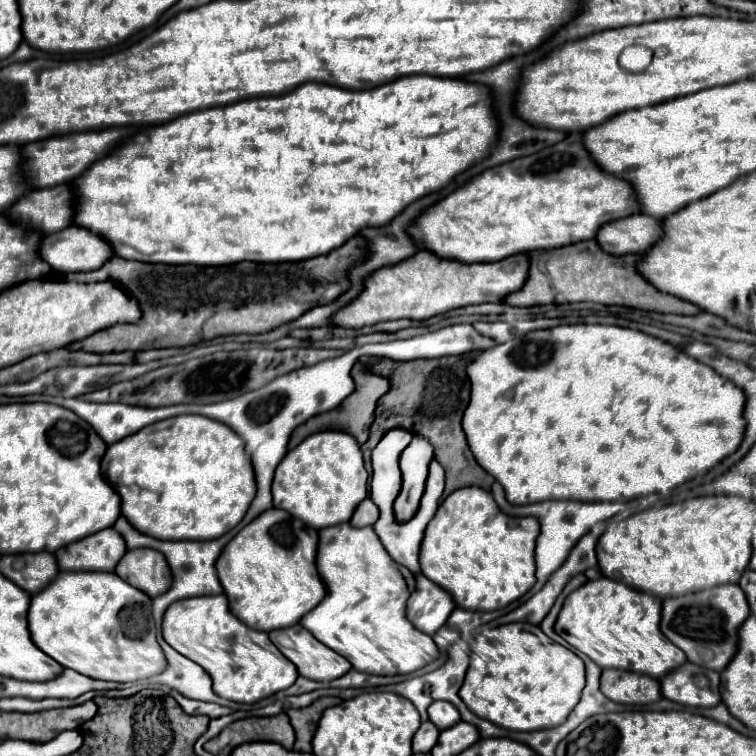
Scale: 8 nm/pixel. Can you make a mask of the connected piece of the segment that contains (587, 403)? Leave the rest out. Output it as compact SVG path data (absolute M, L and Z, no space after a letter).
M575 324L575 326L555 326L549 330L533 330L525 336L515 336L505 344L497 344L481 352L469 366L467 376L471 382L469 406L463 412L463 432L467 436L469 450L473 452L479 466L491 474L505 490L505 498L511 504L535 504L543 500L633 500L643 498L663 488L679 486L699 474L709 472L723 458L727 458L743 440L743 392L735 388L723 376L715 376L711 368L693 360L683 350L643 334L639 330L603 326L603 324Z

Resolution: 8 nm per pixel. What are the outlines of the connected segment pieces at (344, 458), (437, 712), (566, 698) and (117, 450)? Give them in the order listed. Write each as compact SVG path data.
M323 430L307 436L299 446L287 452L275 470L271 484L273 506L283 508L321 530L347 522L359 500L367 498L369 474L363 464L363 454L357 440L341 430Z
M433 702L429 706L429 720L439 730L445 730L445 728L451 728L455 722L459 722L461 716L459 716L459 710L451 702Z
M513 622L493 628L483 640L477 640L471 648L471 664L465 676L465 684L459 692L461 700L479 718L485 718L501 728L531 732L539 728L551 728L563 724L571 710L577 706L581 688L585 686L583 660L569 648L553 642L541 632L539 626L529 622Z
M175 416L175 418L167 418L155 424L149 424L145 428L141 428L139 432L107 446L107 452L101 460L101 472L105 476L105 480L111 484L111 488L119 494L121 498L121 514L129 520L131 526L135 526L137 532L153 536L153 538L161 538L161 540L213 540L223 536L225 532L229 532L229 528L235 528L245 512L247 512L247 504L251 504L251 496L255 496L255 478L251 474L251 462L247 460L247 452L243 448L243 438L239 438L235 432L231 432L231 428L227 428L221 422L215 422L211 418L203 418L203 416Z

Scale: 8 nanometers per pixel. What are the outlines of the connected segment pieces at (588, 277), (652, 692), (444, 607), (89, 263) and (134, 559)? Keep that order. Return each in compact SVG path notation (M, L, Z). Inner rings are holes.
M585 240L577 244L569 244L555 250L541 250L541 252L529 252L529 276L521 290L511 292L503 298L503 304L509 306L535 306L535 304L547 304L547 302L581 302L591 300L599 304L617 304L627 308L639 308L639 310L655 310L655 312L671 312L671 314L699 314L701 310L685 302L681 298L661 294L645 278L641 278L635 270L637 258L633 256L611 256L603 252L595 240Z
M613 668L601 672L601 692L619 704L645 706L661 700L659 682L655 678Z
M423 574L417 576L415 592L407 600L407 620L421 630L423 634L433 636L449 618L449 612L455 610L451 596L427 580Z
M63 228L55 236L43 236L39 258L55 272L89 272L101 268L111 258L111 248L103 238L85 228Z
M151 548L127 550L119 560L115 574L151 598L161 596L171 586L171 570L167 568L167 560L163 560L161 552Z

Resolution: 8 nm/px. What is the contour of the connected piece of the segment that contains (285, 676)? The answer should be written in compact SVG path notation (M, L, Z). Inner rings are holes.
M199 596L199 598L185 598L179 602L173 602L165 616L163 616L163 640L175 648L179 654L187 656L189 660L197 662L213 680L213 692L221 698L233 700L233 702L243 702L243 704L253 704L259 702L279 690L289 688L297 680L297 668L293 662L289 662L269 640L265 632L253 630L245 626L239 618L235 618L229 608L227 608L227 596Z

